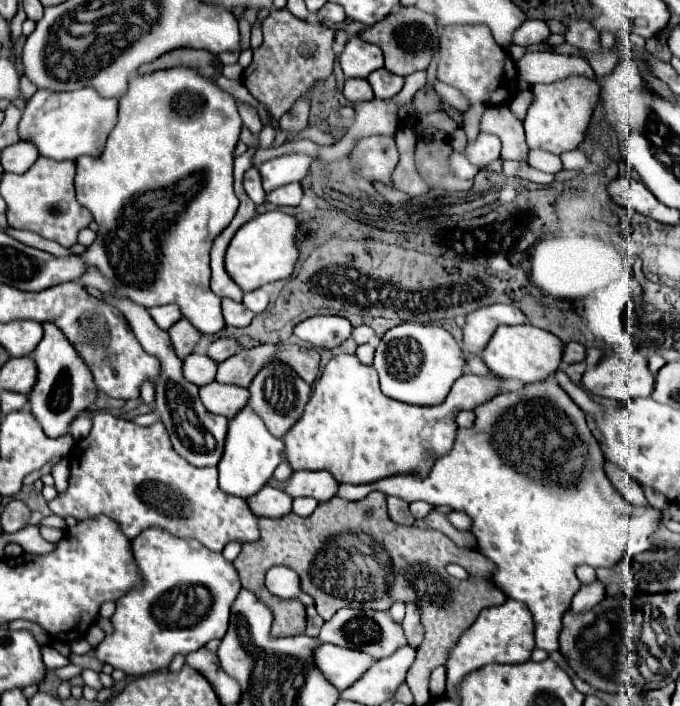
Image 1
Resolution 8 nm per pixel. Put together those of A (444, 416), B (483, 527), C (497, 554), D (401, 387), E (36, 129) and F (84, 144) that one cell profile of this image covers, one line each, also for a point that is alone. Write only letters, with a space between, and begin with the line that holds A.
A
B C
D
E F

